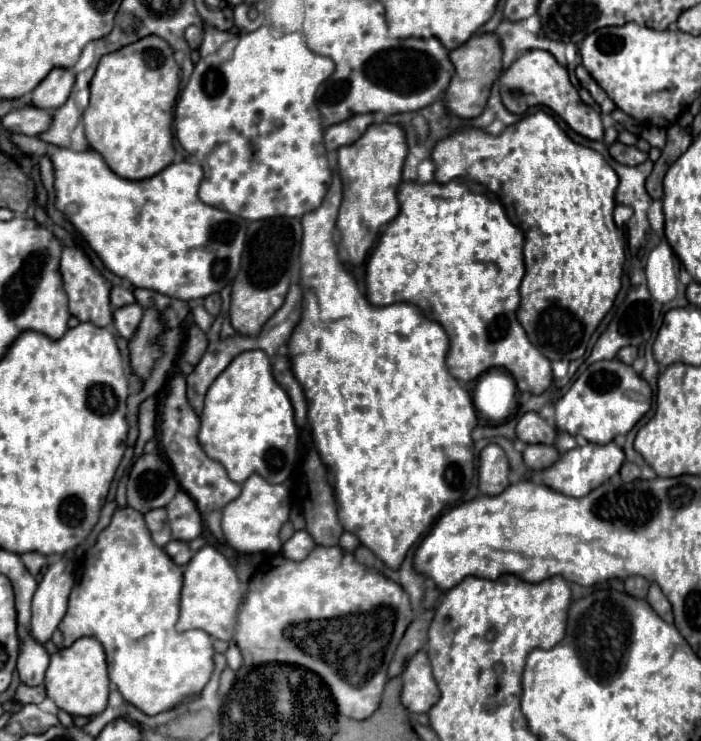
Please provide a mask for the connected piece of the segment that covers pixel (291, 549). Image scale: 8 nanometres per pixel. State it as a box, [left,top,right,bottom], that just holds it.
[281,531,315,561]

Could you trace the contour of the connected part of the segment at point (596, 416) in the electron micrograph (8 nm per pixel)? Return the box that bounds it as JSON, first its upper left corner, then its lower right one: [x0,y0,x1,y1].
[555,359,653,445]

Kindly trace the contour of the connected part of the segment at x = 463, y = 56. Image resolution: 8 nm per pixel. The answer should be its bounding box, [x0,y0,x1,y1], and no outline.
[445,33,501,119]

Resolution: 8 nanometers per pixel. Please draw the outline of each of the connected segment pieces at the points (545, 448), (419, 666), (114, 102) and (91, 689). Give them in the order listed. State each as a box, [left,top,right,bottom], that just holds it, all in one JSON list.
[[523,445,559,471],[401,651,439,713],[83,37,179,181],[45,637,109,717]]

